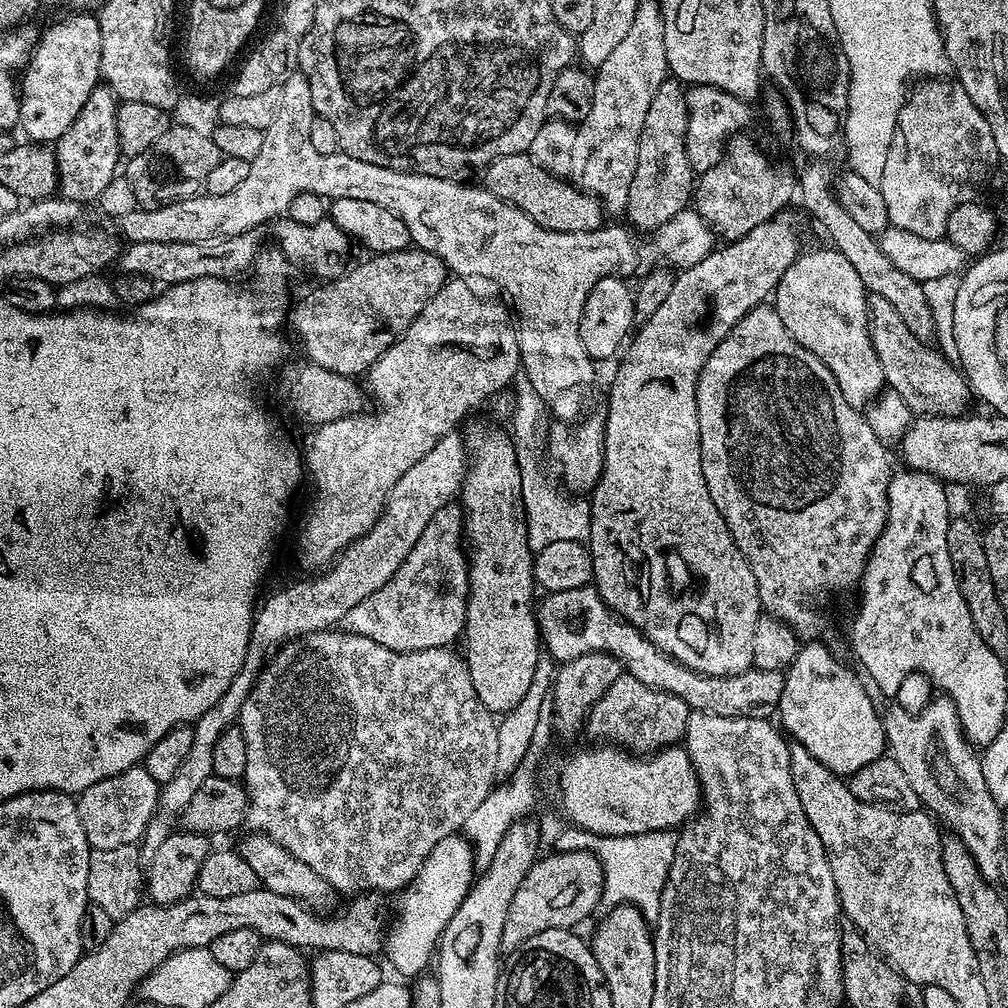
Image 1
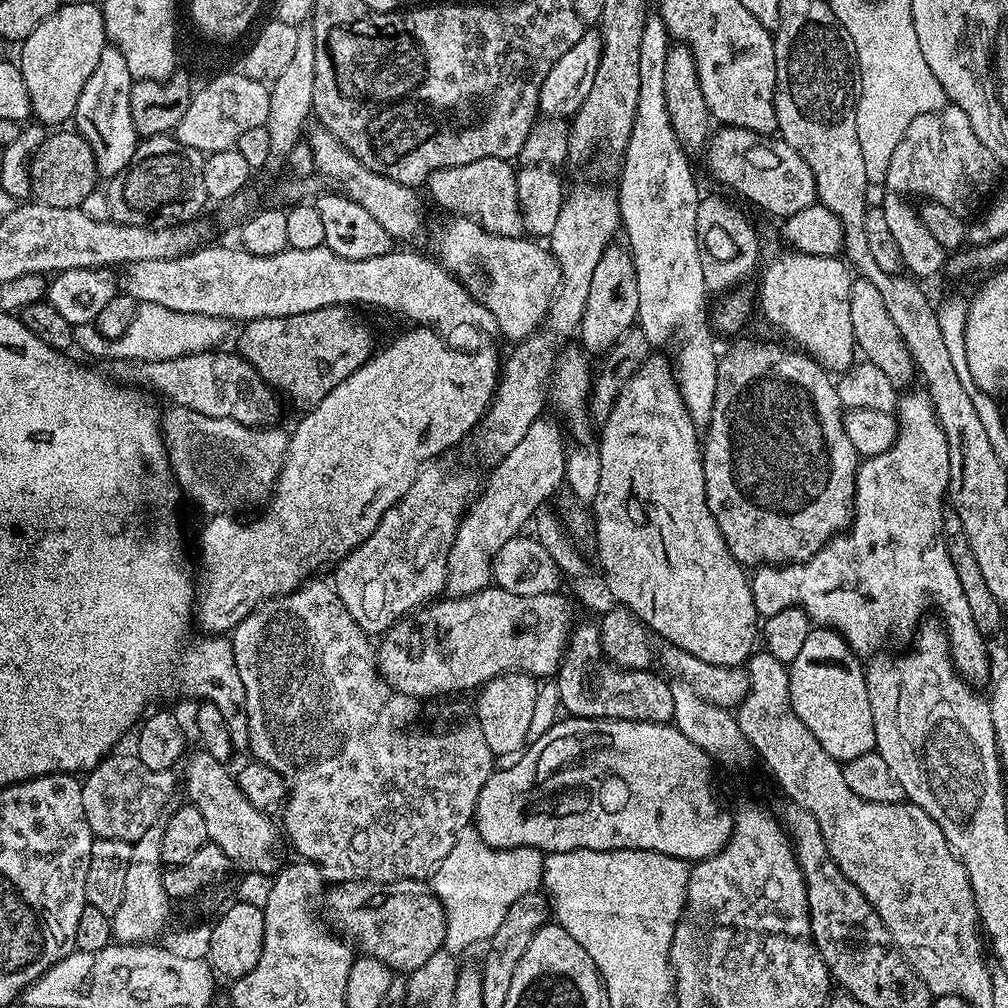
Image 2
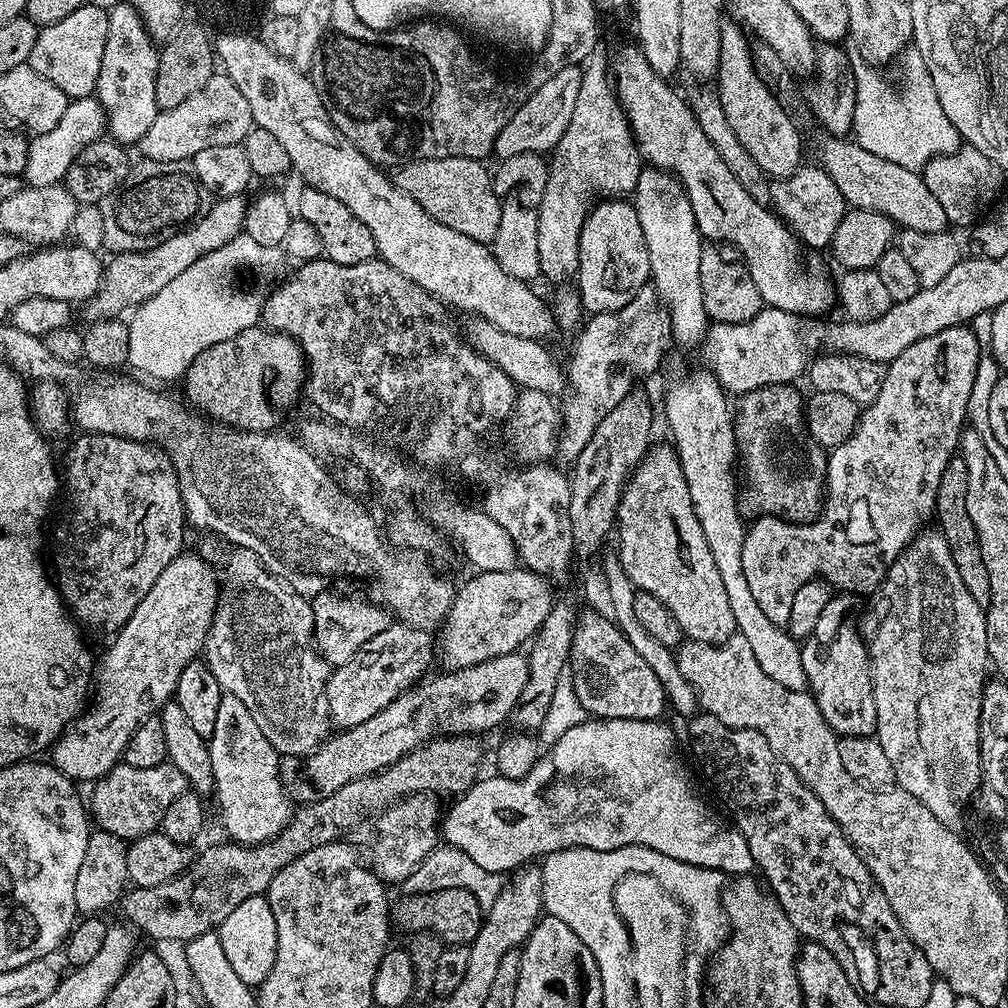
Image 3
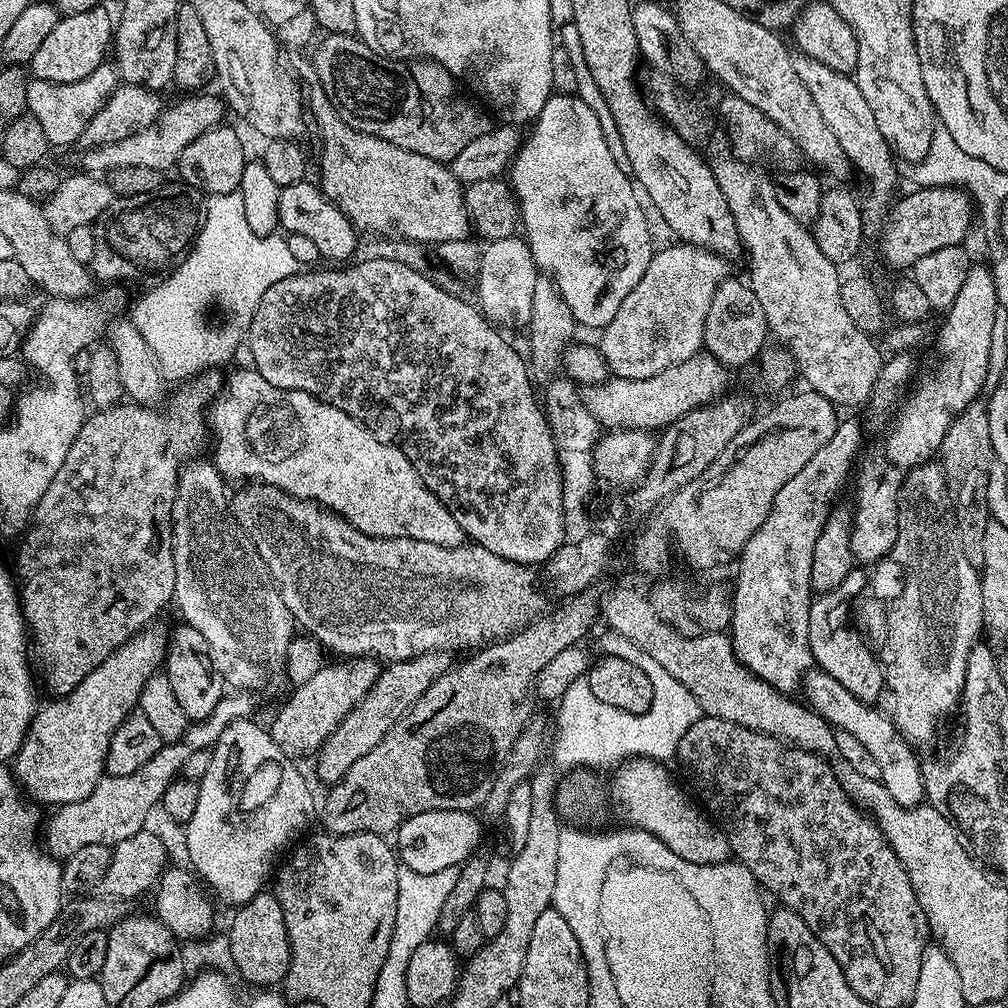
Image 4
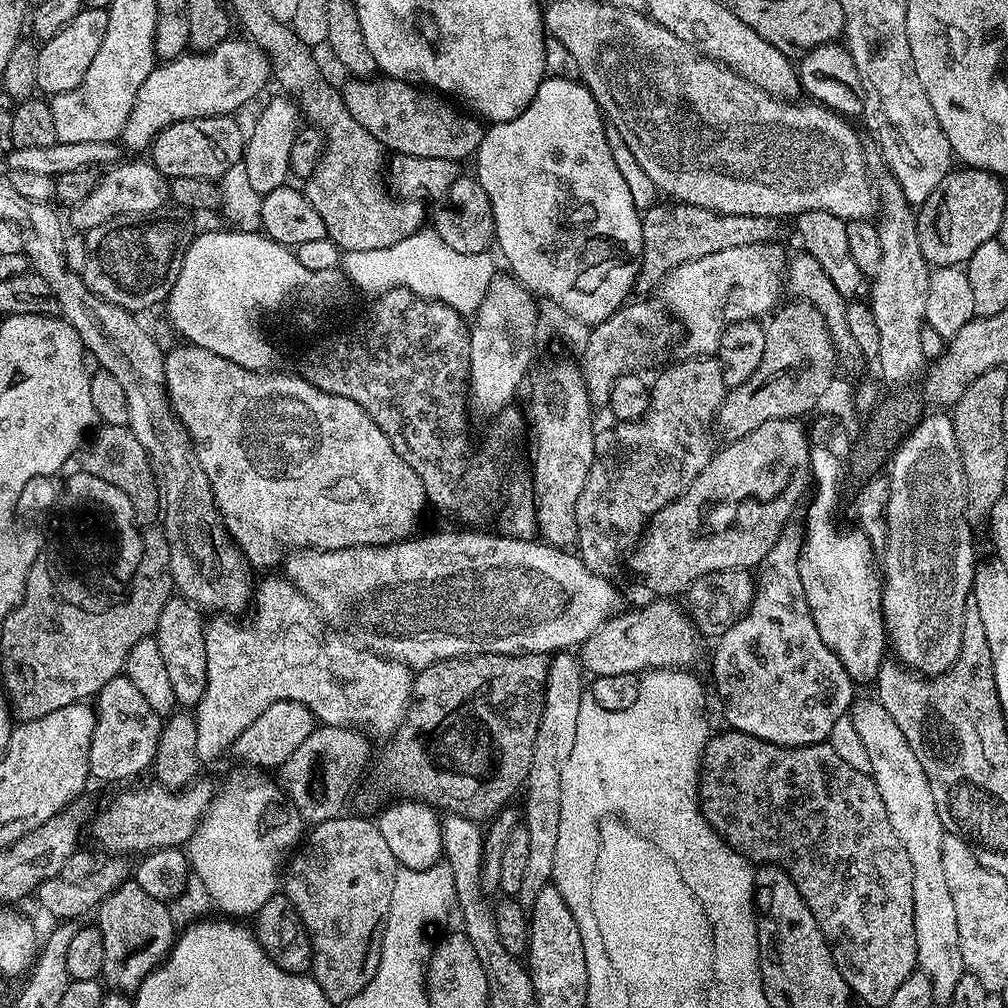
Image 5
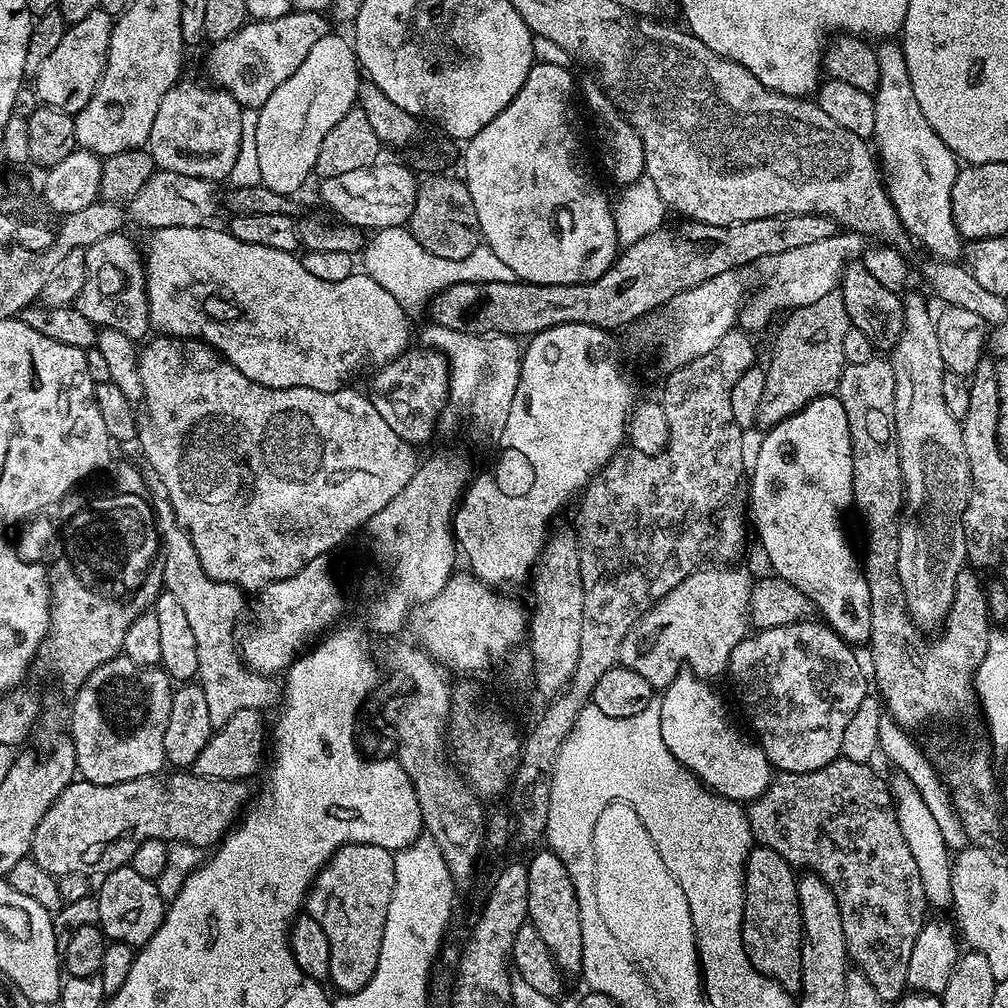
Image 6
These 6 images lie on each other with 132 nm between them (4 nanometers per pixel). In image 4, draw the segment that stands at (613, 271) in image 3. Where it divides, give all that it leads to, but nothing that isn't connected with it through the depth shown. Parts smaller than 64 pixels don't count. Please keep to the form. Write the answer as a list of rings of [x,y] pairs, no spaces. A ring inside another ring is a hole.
[[[553,94],[531,128],[532,133],[523,137],[510,165],[510,180],[520,202],[523,239],[528,241],[537,269],[550,277],[566,306],[570,306],[577,325],[602,330],[618,314],[622,298],[638,286],[642,274],[646,274],[646,266],[650,266],[654,245],[645,205],[625,165],[614,162],[594,110],[580,96]]]

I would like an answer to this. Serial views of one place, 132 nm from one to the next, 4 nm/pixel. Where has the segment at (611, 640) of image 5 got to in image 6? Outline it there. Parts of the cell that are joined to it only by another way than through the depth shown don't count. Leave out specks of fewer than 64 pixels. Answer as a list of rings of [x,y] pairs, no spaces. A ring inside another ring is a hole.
[[[720,566],[724,568],[704,568],[692,572],[686,577],[678,586],[674,586],[674,590],[670,594],[662,597],[650,611],[645,612],[641,616],[640,621],[637,622],[629,632],[624,635],[620,643],[620,654],[618,657],[619,663],[625,668],[633,668],[638,674],[642,674],[642,678],[646,678],[646,682],[652,684],[653,689],[663,690],[668,687],[668,683],[676,676],[681,675],[687,670],[691,675],[701,678],[713,678],[712,676],[724,676],[730,654],[734,650],[734,646],[738,646],[738,642],[742,642],[745,636],[750,632],[750,617],[748,615],[748,598],[752,585],[754,583],[753,577],[748,577],[742,569],[736,568],[740,566]]]

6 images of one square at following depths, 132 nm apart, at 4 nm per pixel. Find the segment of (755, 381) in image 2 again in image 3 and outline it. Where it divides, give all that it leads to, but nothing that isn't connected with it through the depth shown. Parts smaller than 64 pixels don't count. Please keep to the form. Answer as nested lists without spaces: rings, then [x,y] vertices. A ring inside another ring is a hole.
[[[771,384],[770,386],[766,386],[765,388],[759,388],[758,390],[754,390],[753,392],[746,392],[743,393],[739,397],[740,405],[736,406],[734,408],[734,423],[735,423],[735,431],[736,431],[736,451],[738,453],[738,464],[741,468],[744,467],[744,488],[742,484],[742,492],[744,495],[744,492],[746,495],[748,495],[748,504],[750,507],[753,508],[754,511],[756,511],[756,514],[759,514],[760,516],[781,516],[784,520],[791,520],[794,524],[807,524],[808,521],[816,519],[817,516],[820,514],[820,510],[822,507],[822,501],[826,495],[826,473],[828,471],[828,458],[825,452],[825,449],[821,448],[819,444],[816,443],[815,440],[811,439],[808,435],[808,430],[806,427],[806,400],[805,397],[802,395],[800,397],[800,392],[798,389],[796,389],[796,386],[793,386],[792,384]]]

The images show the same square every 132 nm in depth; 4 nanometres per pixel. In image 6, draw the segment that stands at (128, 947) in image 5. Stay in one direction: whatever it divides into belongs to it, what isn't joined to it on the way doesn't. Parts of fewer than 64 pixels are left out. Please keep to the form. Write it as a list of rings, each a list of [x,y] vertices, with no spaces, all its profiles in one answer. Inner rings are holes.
[[[125,866],[107,873],[95,893],[98,904],[98,927],[109,941],[118,944],[143,946],[164,921],[166,902],[156,889],[155,879],[148,879],[133,868]]]

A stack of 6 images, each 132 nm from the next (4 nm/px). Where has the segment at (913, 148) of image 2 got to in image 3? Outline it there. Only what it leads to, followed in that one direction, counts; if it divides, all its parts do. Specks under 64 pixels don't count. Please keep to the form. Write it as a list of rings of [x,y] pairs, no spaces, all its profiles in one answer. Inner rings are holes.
[[[961,146],[950,154],[934,157],[929,164],[924,165],[922,175],[926,186],[930,186],[930,194],[934,194],[942,210],[946,210],[946,218],[952,226],[955,224],[975,225],[981,213],[993,207],[994,201],[1001,195],[1000,187],[1006,180],[1005,173],[1001,172],[994,161],[986,158],[982,150],[971,146]]]

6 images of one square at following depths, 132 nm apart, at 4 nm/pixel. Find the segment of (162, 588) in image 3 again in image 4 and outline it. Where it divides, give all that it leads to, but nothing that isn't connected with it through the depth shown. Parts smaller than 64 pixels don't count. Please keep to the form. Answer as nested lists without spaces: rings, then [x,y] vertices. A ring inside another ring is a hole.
[[[149,626],[137,632],[117,652],[110,654],[106,662],[86,674],[86,678],[82,678],[82,682],[78,682],[78,686],[70,690],[70,694],[49,699],[49,704],[45,708],[43,705],[37,711],[28,733],[24,736],[22,746],[14,757],[16,783],[26,793],[29,801],[40,806],[63,806],[78,802],[86,798],[86,794],[90,794],[90,790],[94,790],[94,786],[98,786],[98,782],[104,779],[104,763],[110,750],[110,738],[114,738],[114,730],[122,726],[122,722],[130,713],[137,711],[142,686],[146,686],[149,678],[157,675],[164,667],[170,636],[156,627]]]

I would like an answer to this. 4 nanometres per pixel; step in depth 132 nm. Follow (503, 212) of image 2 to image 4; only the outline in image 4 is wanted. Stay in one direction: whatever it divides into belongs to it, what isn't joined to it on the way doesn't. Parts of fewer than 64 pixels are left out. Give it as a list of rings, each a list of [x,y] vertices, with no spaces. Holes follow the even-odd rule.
[[[315,63],[300,64],[294,68],[294,72],[306,85],[306,108],[311,119],[312,116],[316,119],[316,132],[320,135],[320,189],[350,218],[357,231],[374,234],[396,232],[400,235],[397,237],[407,241],[416,244],[432,242],[434,246],[468,240],[471,237],[471,216],[464,204],[466,188],[447,163],[414,154],[410,150],[402,150],[402,146],[394,146],[374,134],[354,130],[354,126],[350,126],[350,122],[346,122],[338,114],[338,110],[334,110],[330,98],[326,98]]]

